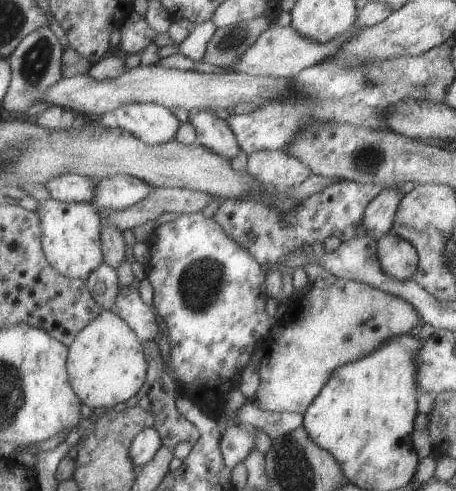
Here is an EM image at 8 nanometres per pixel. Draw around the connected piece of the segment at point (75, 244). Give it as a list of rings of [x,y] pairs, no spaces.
[[[55,199],[39,202],[36,210],[42,236],[42,250],[50,266],[58,274],[68,278],[88,278],[102,262],[104,254],[101,248],[101,214],[91,203],[64,203]]]

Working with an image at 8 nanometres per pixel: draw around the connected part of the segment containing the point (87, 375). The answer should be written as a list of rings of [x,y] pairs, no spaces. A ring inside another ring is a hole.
[[[102,310],[68,347],[67,374],[80,401],[93,408],[121,408],[146,382],[148,366],[142,341],[127,322],[113,311]]]

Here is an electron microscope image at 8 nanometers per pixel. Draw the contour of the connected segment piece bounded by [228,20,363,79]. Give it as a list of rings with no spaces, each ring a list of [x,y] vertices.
[[[356,20],[352,27],[338,37],[335,37],[328,43],[318,43],[310,38],[301,36],[290,25],[286,28],[281,28],[275,23],[272,24],[259,38],[256,43],[246,50],[246,53],[229,69],[235,73],[245,73],[253,76],[267,75],[270,77],[279,77],[292,79],[297,73],[300,73],[305,67],[310,67],[320,62],[330,59],[340,48],[343,43],[358,35],[363,28]]]

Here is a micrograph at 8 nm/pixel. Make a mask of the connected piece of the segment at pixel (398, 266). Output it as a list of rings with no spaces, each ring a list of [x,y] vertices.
[[[386,232],[378,240],[378,258],[384,274],[390,274],[396,280],[412,278],[419,265],[419,256],[415,246],[405,238]]]

